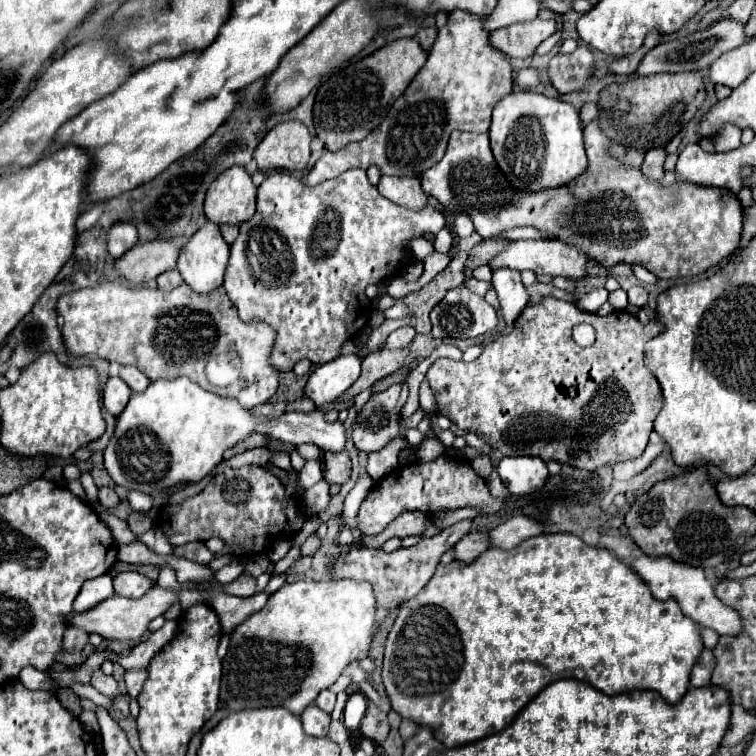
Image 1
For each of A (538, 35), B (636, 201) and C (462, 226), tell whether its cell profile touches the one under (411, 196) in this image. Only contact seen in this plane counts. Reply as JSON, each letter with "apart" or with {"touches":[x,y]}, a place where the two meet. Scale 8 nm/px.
{"A":"apart","B":{"touches":[422,189]},"C":"apart"}

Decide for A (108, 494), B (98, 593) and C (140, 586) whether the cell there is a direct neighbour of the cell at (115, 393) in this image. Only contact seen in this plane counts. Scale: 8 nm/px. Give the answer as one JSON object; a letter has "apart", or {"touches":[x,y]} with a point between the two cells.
{"A":"apart","B":"apart","C":"apart"}

